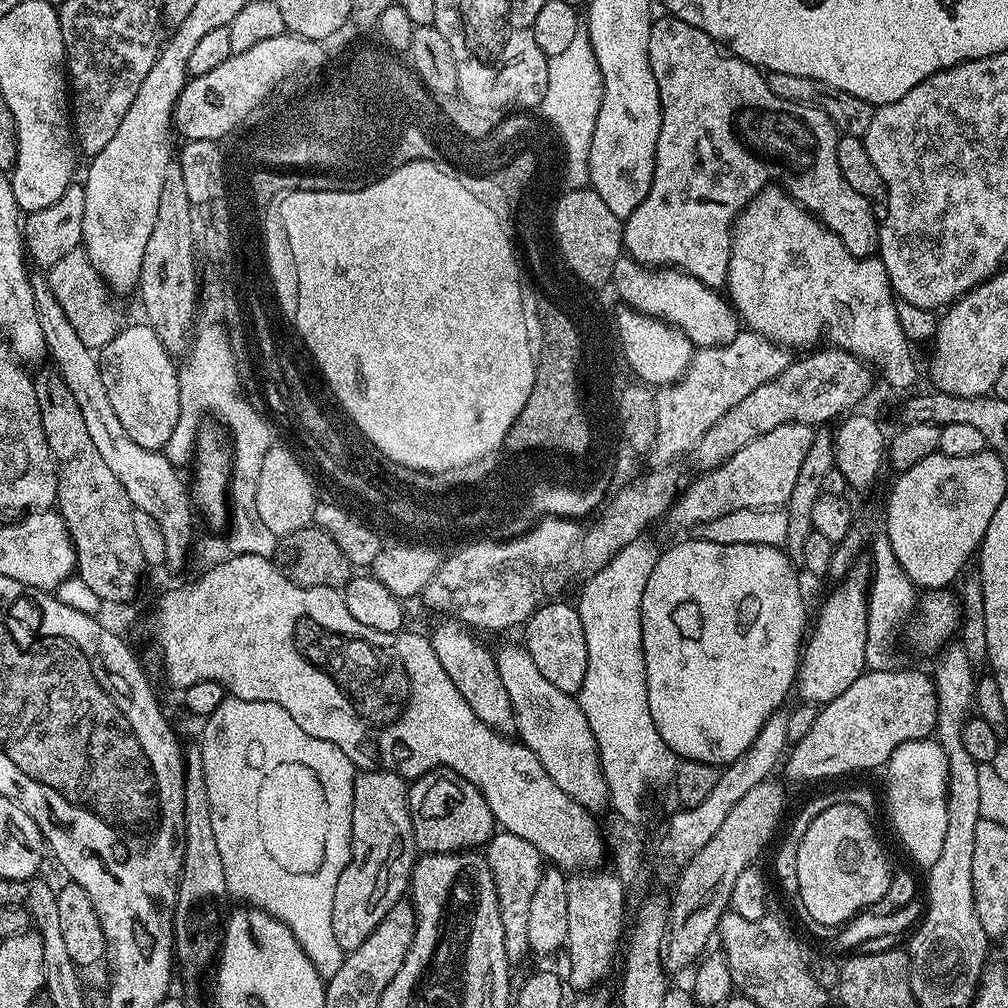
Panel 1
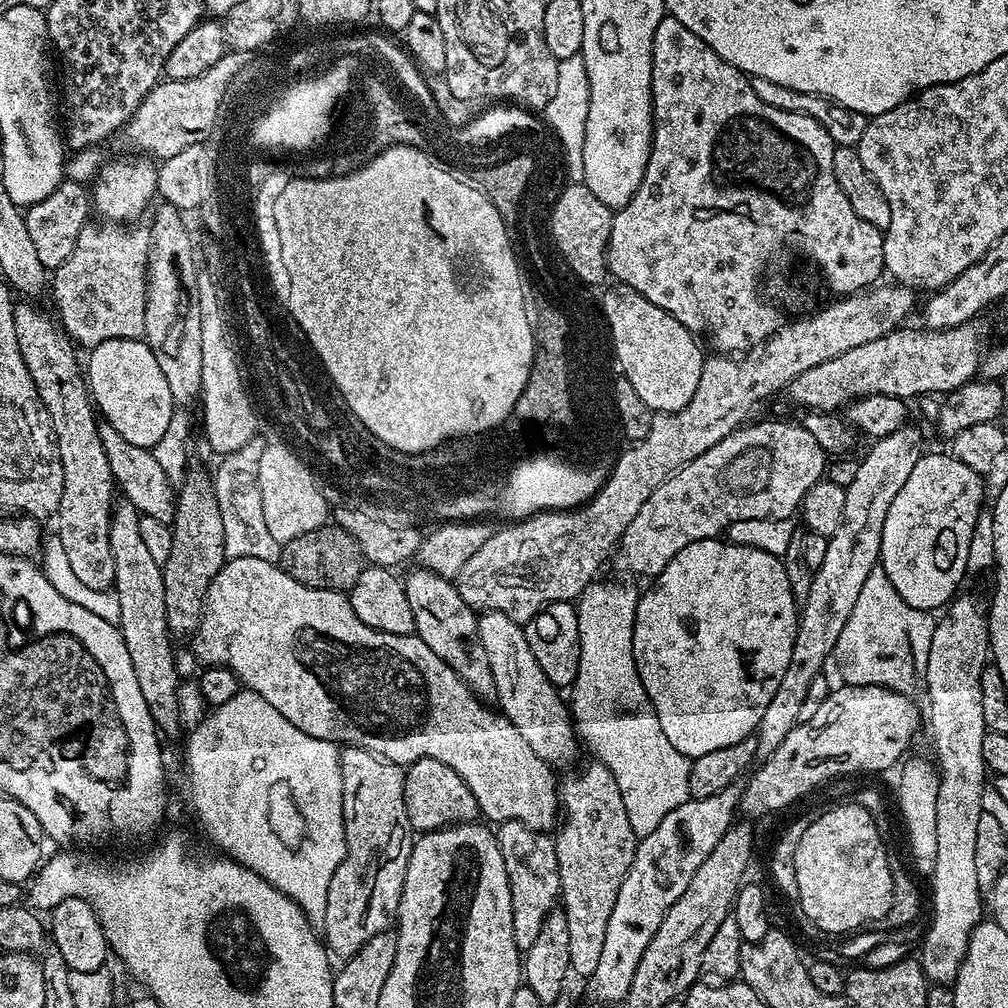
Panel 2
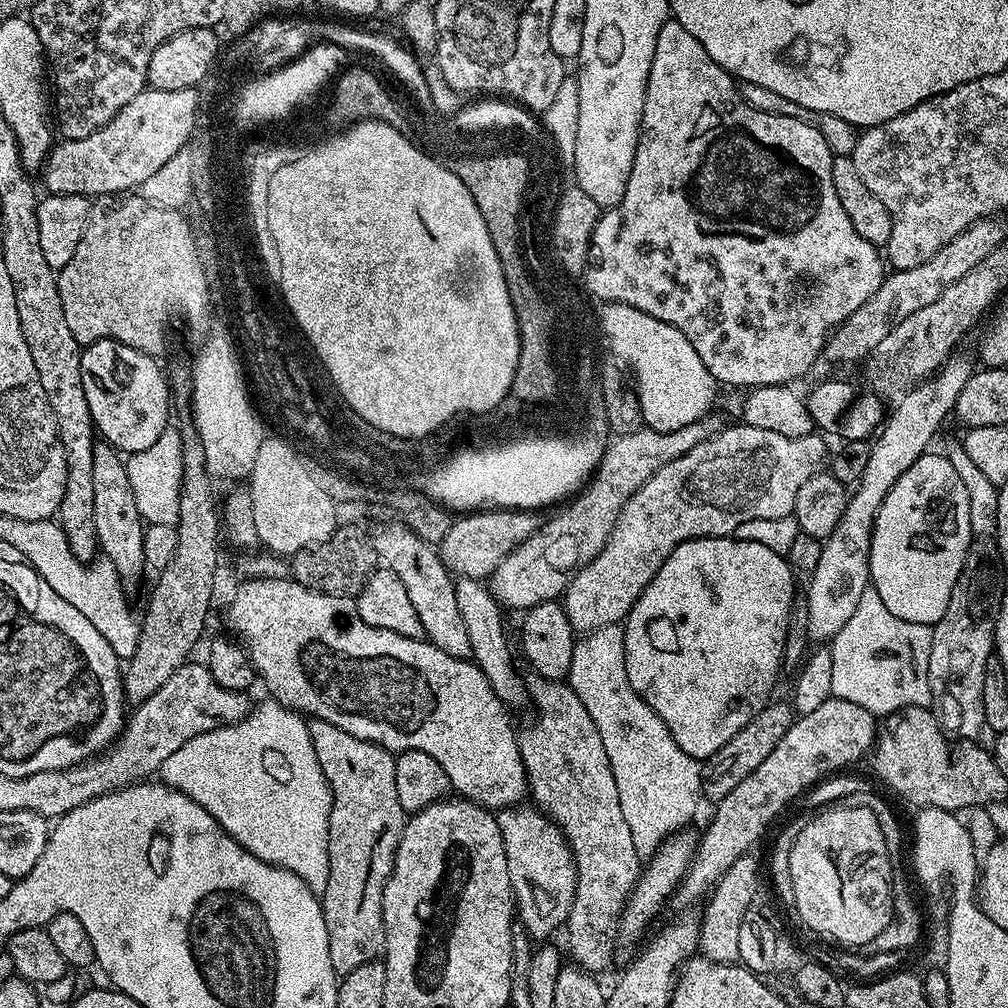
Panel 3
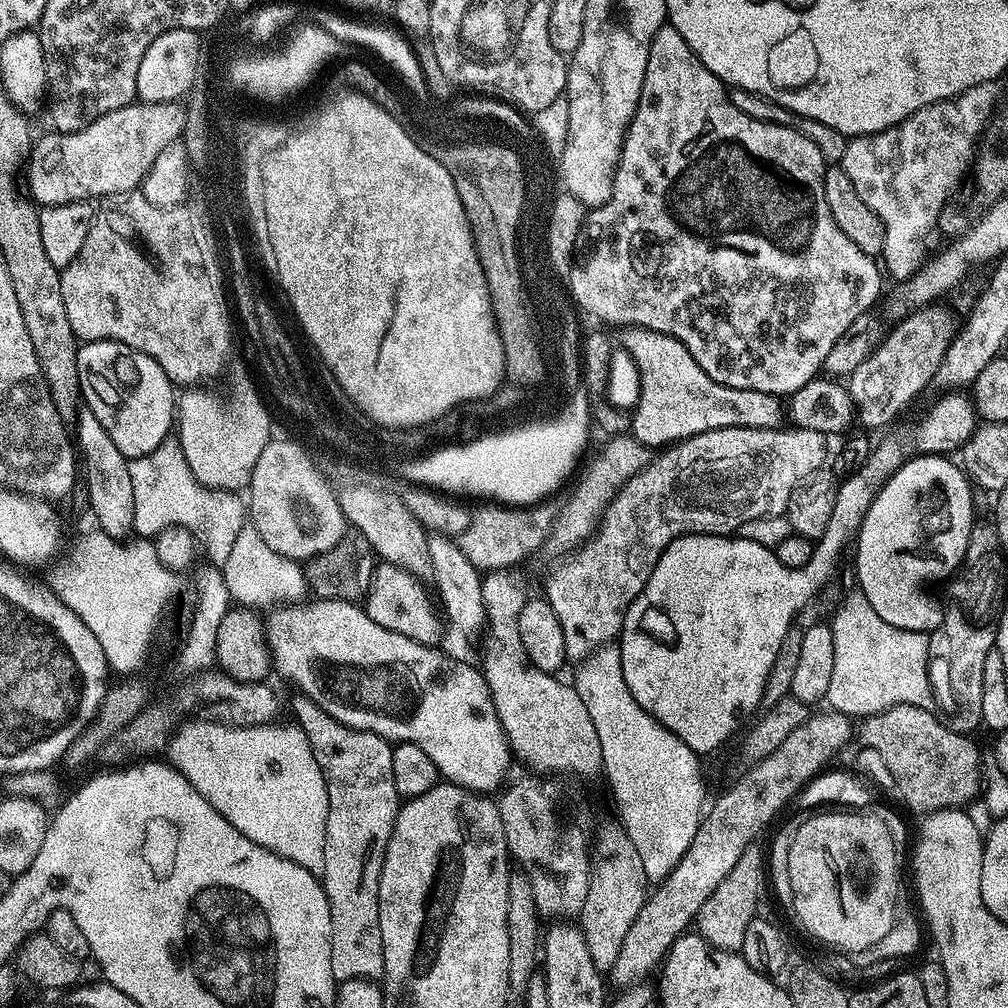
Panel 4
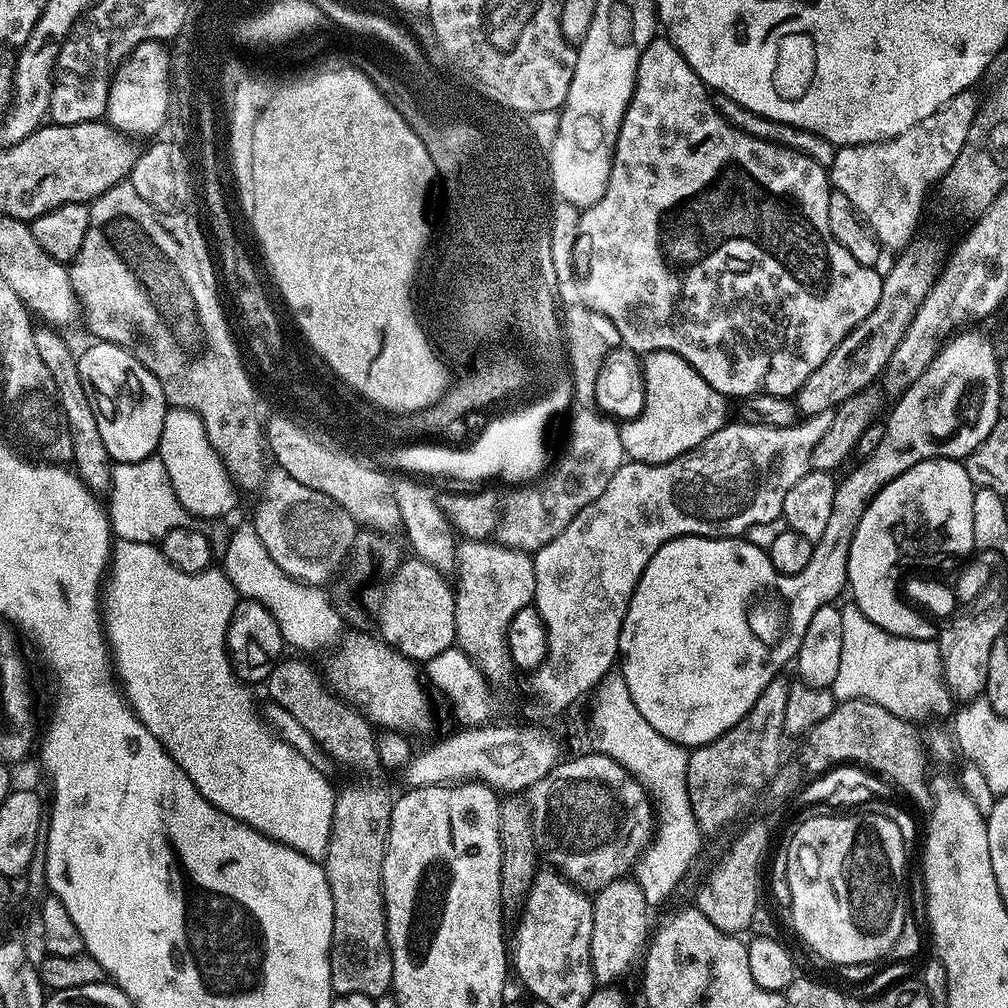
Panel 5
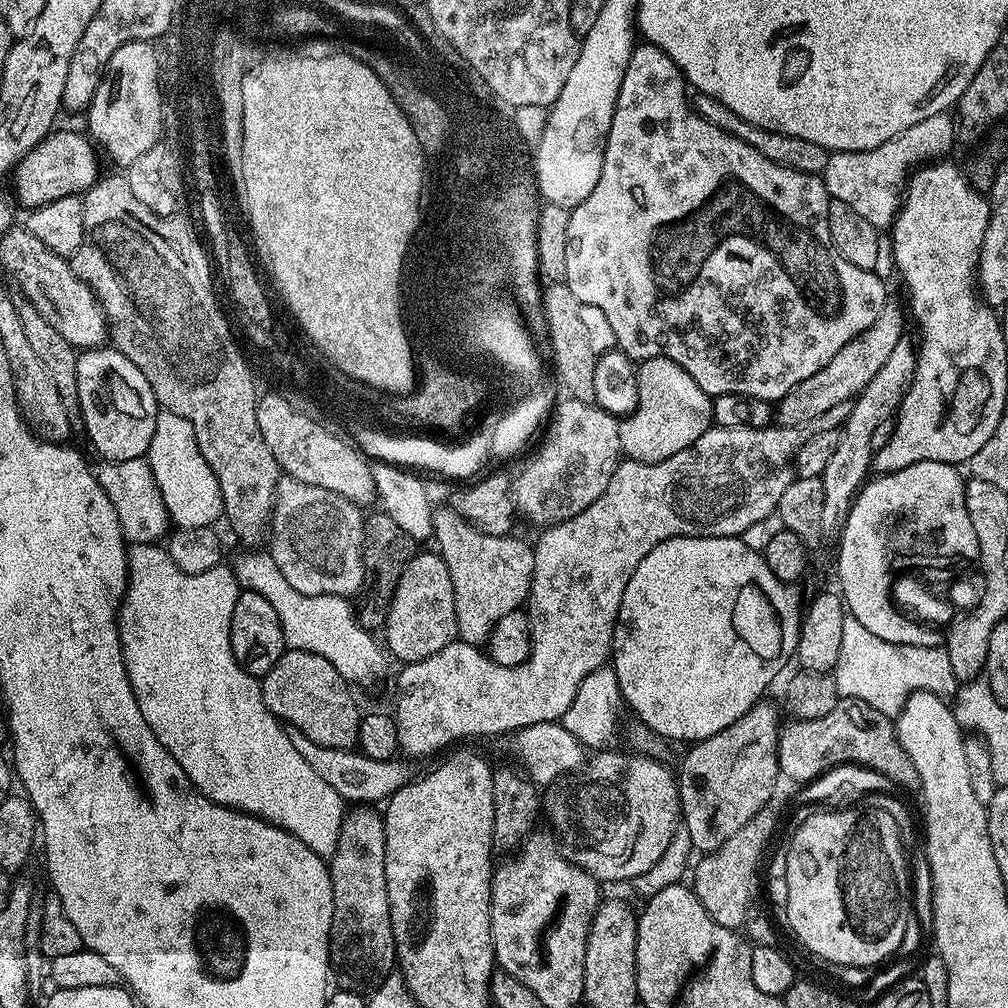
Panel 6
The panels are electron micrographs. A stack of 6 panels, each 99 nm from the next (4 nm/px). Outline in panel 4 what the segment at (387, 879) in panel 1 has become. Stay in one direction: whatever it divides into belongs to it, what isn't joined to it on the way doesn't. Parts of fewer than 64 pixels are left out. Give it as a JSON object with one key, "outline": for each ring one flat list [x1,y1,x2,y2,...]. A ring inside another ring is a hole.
{"outline":[[296,694,296,697,293,698,292,716,296,719,295,727,306,734,310,750,314,750,314,762,318,762,318,766,322,770,322,778,326,782,326,794,328,795,328,807,324,814,324,871,322,873,322,883,324,893,328,899,328,905,330,906,330,922,332,923,330,970,334,974,334,978,337,982,341,980,373,980,376,982,384,975,382,926,378,926,378,882,382,874,386,846,392,837,394,822,398,818,400,805,402,803,402,797,400,797,398,790,394,786,394,762,392,761,393,745,389,743,389,741,383,740,378,734,351,728,342,722,338,722,338,718,330,718,330,714,326,714,326,710,322,710,322,706,318,706,318,702,314,702,309,696,303,694]]}

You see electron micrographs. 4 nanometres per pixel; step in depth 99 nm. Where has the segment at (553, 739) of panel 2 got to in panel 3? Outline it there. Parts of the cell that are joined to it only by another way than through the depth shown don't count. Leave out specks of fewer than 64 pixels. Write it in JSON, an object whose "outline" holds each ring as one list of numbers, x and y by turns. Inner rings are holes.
{"outline":[[460,578,455,581,455,587,458,611,462,614,462,622,466,622,466,635,470,637,471,659,480,665,494,694,498,694,503,704,515,706,523,700,525,703,526,680,516,673,516,664,512,661,512,648,508,645,508,632,504,629,505,613,502,606,481,581]]}

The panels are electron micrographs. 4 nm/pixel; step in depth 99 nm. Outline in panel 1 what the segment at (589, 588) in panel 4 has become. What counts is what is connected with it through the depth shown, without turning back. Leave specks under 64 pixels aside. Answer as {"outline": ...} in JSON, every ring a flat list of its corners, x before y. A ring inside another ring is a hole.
{"outline":[[802,424,778,426,778,430,770,430,770,434,762,434,762,438,754,438,754,442,742,446,742,450,735,452,719,468,701,471,700,477,677,495,666,513,667,519,672,519,680,528,692,528,695,524,706,525,714,518,734,510,780,508,787,505,798,470,802,470,806,449,804,432,806,428]]}

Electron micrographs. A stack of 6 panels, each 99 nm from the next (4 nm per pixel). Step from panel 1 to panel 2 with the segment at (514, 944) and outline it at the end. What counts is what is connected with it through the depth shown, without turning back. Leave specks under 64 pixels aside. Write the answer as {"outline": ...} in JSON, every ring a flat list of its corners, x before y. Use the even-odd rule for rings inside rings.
{"outline":[[505,820,495,829,496,841,506,862,510,882,510,902,514,910,514,942,526,950,534,946,542,922,557,907,560,898,560,867,556,846,548,832,535,832,517,820]]}

